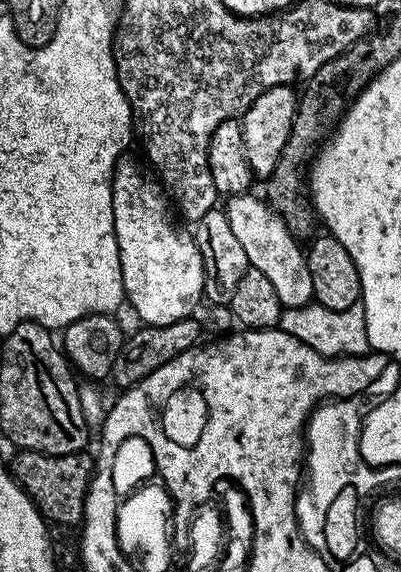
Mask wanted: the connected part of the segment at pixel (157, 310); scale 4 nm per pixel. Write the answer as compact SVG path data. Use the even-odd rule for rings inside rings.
M131 154L121 156L117 162L112 171L114 230L127 307L136 311L141 325L166 326L170 322L187 320L195 313L192 311L196 303L201 303L204 294L204 263L195 235L189 229L187 232L174 215L163 183L148 172L140 169L139 162Z

